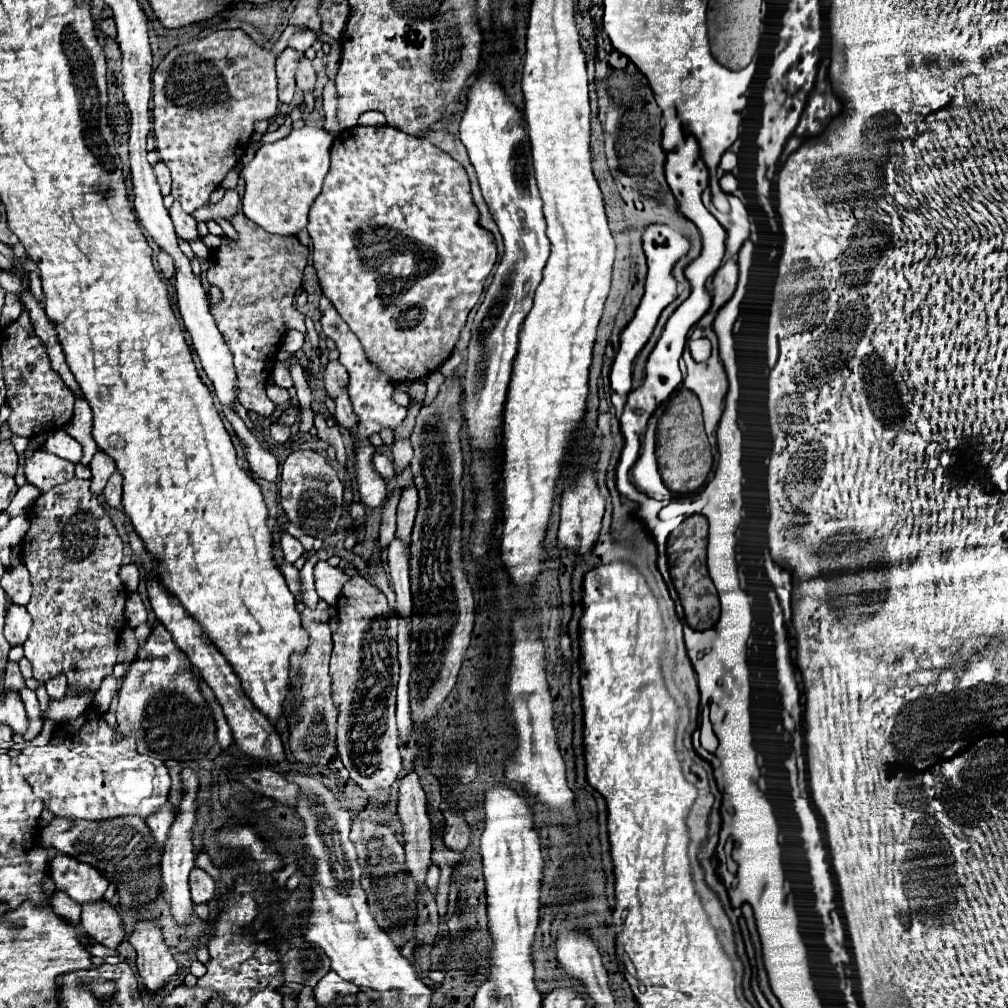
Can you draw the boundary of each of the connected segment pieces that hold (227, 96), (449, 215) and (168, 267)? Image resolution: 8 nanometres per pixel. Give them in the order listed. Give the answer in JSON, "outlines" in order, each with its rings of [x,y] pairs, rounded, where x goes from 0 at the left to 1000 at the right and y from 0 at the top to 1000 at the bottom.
{"outlines":[[[[215,30],[203,38],[191,38],[174,46],[152,71],[152,137],[160,161],[170,169],[170,194],[180,200],[184,210],[205,204],[207,194],[215,188],[227,169],[231,169],[251,135],[251,125],[257,119],[267,119],[275,113],[275,77],[273,56],[253,44],[241,30]]],[[[350,125],[346,129],[340,129],[336,135],[332,135],[332,141],[328,145],[328,167],[326,167],[326,173],[322,175],[318,192],[309,204],[305,228],[311,238],[311,262],[316,274],[318,288],[328,298],[336,313],[340,313],[348,329],[356,335],[358,343],[362,345],[364,357],[378,371],[382,371],[388,379],[394,379],[394,381],[420,377],[447,353],[455,337],[455,331],[463,319],[463,312],[475,300],[481,276],[485,274],[493,258],[493,244],[491,244],[489,232],[479,224],[475,224],[475,208],[469,202],[467,185],[465,185],[461,167],[453,159],[449,159],[443,151],[430,145],[424,137],[406,135],[388,125]]],[[[158,250],[158,268],[162,270],[162,274],[164,274],[166,278],[170,278],[170,276],[172,276],[172,272],[174,272],[172,256],[170,256],[168,252],[164,252],[164,250]]]]}

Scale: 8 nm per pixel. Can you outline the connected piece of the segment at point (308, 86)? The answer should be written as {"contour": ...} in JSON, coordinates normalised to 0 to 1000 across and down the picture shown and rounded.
{"contour":[[[305,58],[301,63],[297,63],[295,87],[301,91],[311,91],[311,87],[313,87],[313,69],[309,67],[309,62]]]}

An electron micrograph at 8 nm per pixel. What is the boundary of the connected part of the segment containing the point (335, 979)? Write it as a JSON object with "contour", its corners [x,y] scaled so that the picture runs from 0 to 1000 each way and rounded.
{"contour":[[[326,962],[326,966],[322,966],[322,970],[313,978],[313,992],[316,998],[324,998],[334,988],[344,988],[344,986],[352,986],[352,984],[356,984],[356,980],[352,976],[342,974],[330,962]]]}

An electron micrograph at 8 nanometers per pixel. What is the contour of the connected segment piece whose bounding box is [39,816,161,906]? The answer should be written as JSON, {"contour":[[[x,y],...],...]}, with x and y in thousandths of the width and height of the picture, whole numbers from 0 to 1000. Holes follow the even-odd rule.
{"contour":[[[126,810],[104,815],[90,815],[90,821],[64,812],[53,812],[41,823],[39,833],[41,839],[45,841],[55,839],[59,845],[74,849],[78,855],[86,855],[98,861],[110,875],[116,877],[116,887],[120,897],[136,899],[154,893],[154,887],[160,879],[160,865],[158,865],[160,847],[142,812]],[[76,831],[78,831],[78,841],[74,841]]]}

